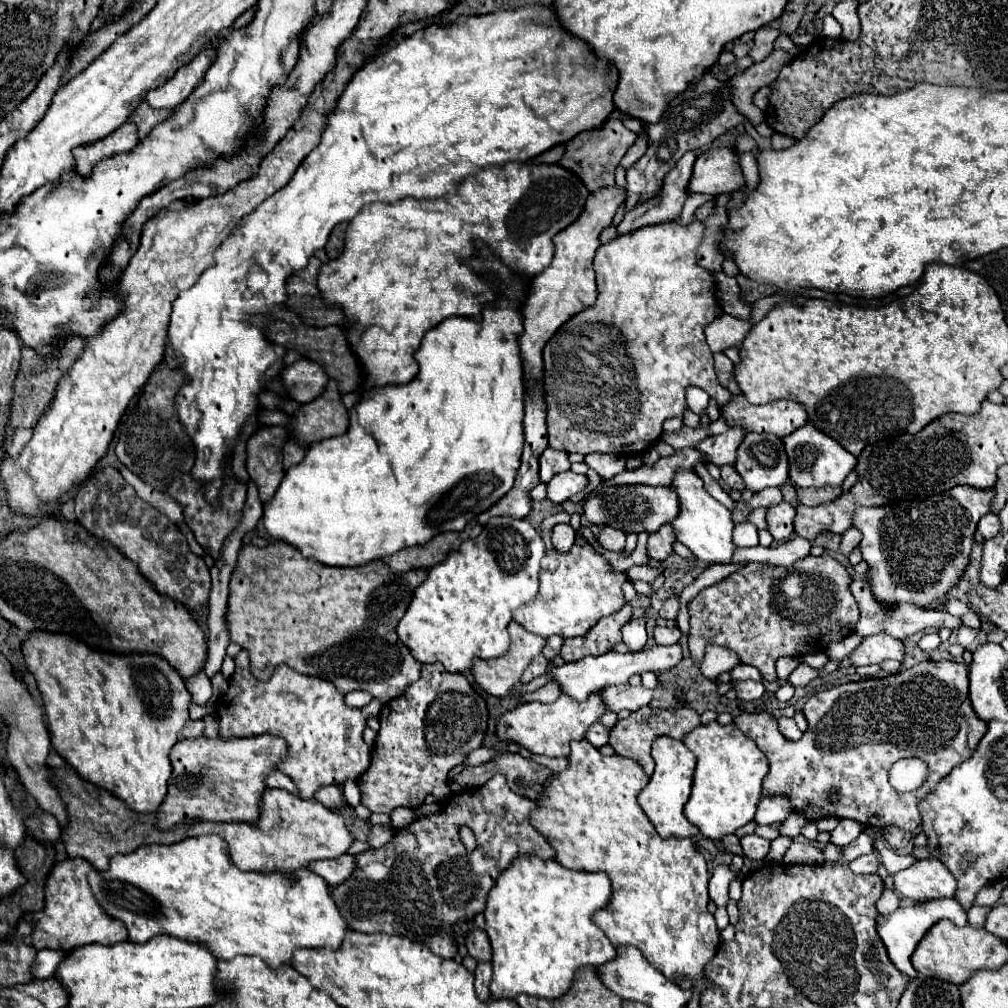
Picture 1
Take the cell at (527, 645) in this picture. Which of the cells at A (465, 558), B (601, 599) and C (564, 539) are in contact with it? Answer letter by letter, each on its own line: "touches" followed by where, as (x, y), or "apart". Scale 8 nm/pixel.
A: touches (498, 656)
B: touches (528, 630)
C: apart

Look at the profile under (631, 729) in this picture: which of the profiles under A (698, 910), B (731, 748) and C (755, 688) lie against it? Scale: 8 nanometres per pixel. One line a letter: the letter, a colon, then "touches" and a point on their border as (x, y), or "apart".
A: touches (636, 761)
B: touches (691, 730)
C: apart

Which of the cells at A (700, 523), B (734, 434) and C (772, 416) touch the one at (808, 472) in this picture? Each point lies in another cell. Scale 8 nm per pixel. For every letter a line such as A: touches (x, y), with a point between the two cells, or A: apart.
A: apart
B: apart
C: touches (795, 429)

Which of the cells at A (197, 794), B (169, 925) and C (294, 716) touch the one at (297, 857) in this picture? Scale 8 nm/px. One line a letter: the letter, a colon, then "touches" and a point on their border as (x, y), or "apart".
A: touches (238, 820)
B: touches (235, 863)
C: touches (305, 798)

